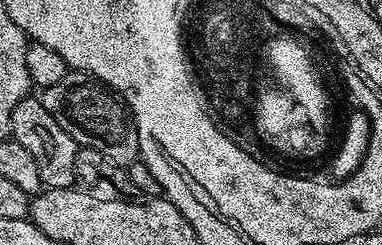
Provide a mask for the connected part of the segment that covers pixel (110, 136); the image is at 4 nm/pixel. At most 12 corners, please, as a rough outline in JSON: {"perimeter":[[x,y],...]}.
{"perimeter":[[80,70],[40,94],[79,147],[139,161],[125,102]]}

